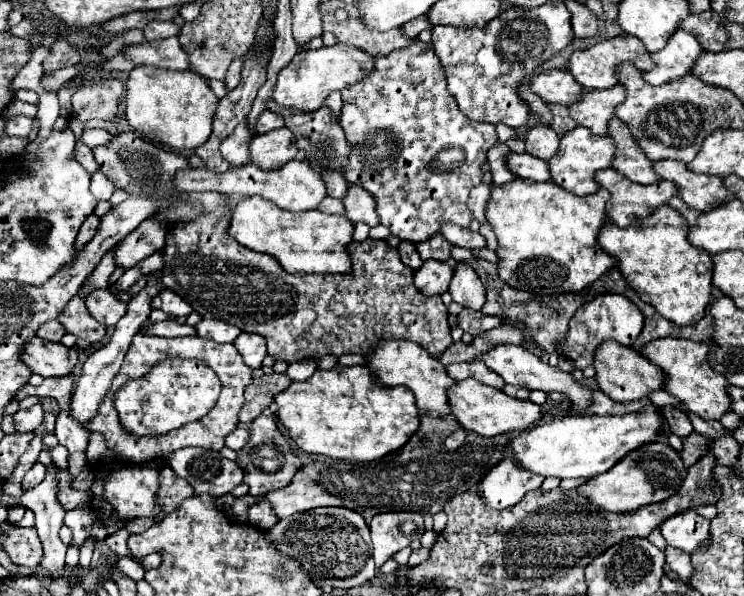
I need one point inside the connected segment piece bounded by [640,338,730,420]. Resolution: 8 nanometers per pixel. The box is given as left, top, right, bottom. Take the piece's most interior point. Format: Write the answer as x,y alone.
702,390

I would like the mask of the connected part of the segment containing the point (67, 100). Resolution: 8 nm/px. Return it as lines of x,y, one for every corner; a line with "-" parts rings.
72,81
67,88
61,87
60,90
58,91
57,95
60,102
62,115
67,116
72,113
71,98
75,92
76,88
74,81

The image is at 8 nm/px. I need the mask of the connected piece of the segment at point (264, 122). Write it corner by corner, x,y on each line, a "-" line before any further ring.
264,110
264,112
258,116
258,120
256,120
256,134
266,134
266,132
276,130
276,128
280,128
280,126
284,126
282,116
280,116
280,114
274,114
274,112
270,112
270,110

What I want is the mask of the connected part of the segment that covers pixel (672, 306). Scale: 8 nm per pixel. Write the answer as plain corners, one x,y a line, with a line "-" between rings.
660,206
650,218
642,218
628,228
606,222
598,234
598,244
616,258
618,270
628,286
644,302
654,306
660,316
678,326
702,320
712,292
712,258
706,250
688,242
688,224
680,212
670,206

